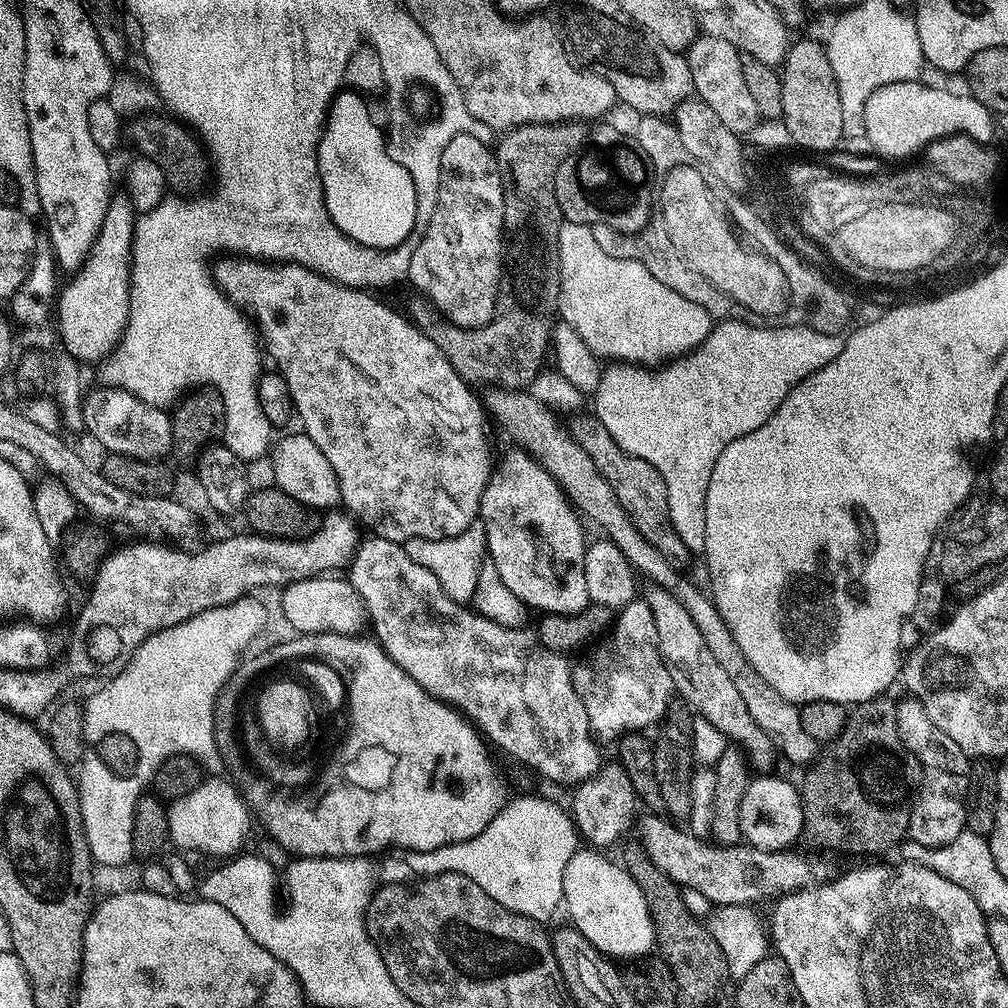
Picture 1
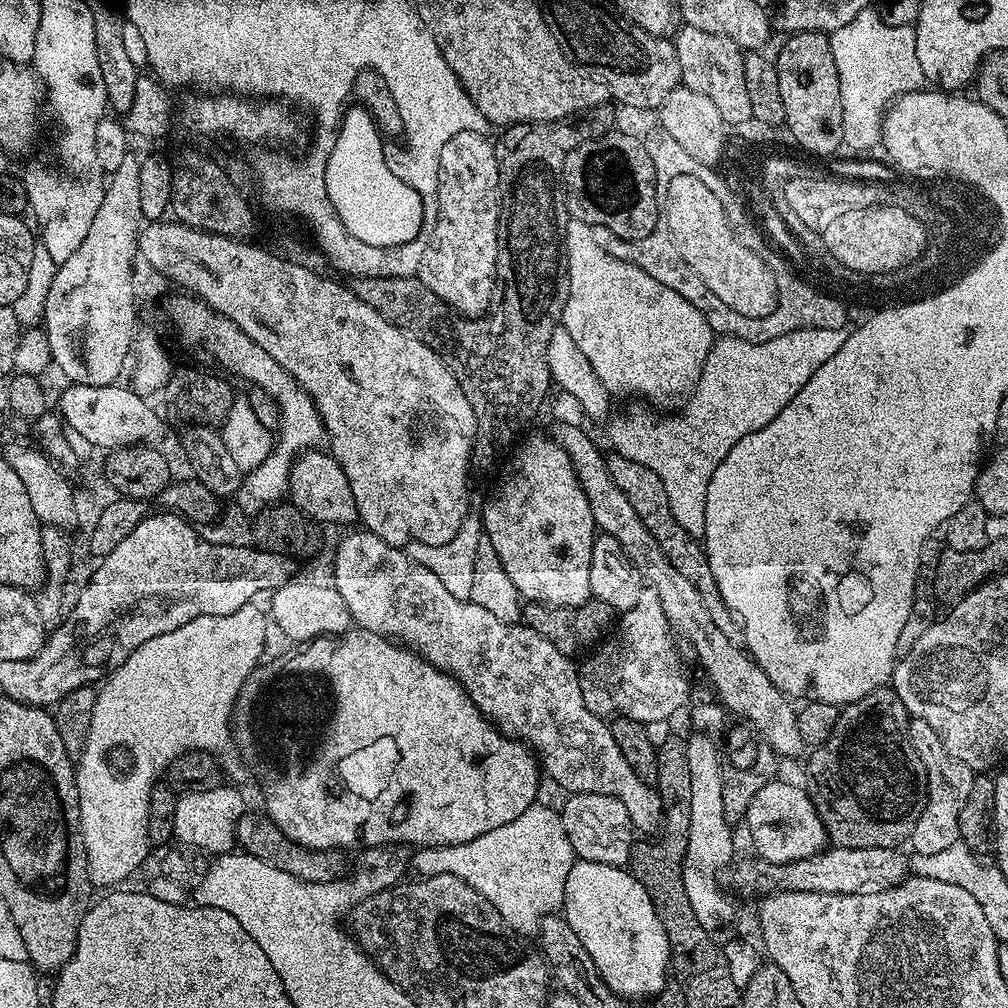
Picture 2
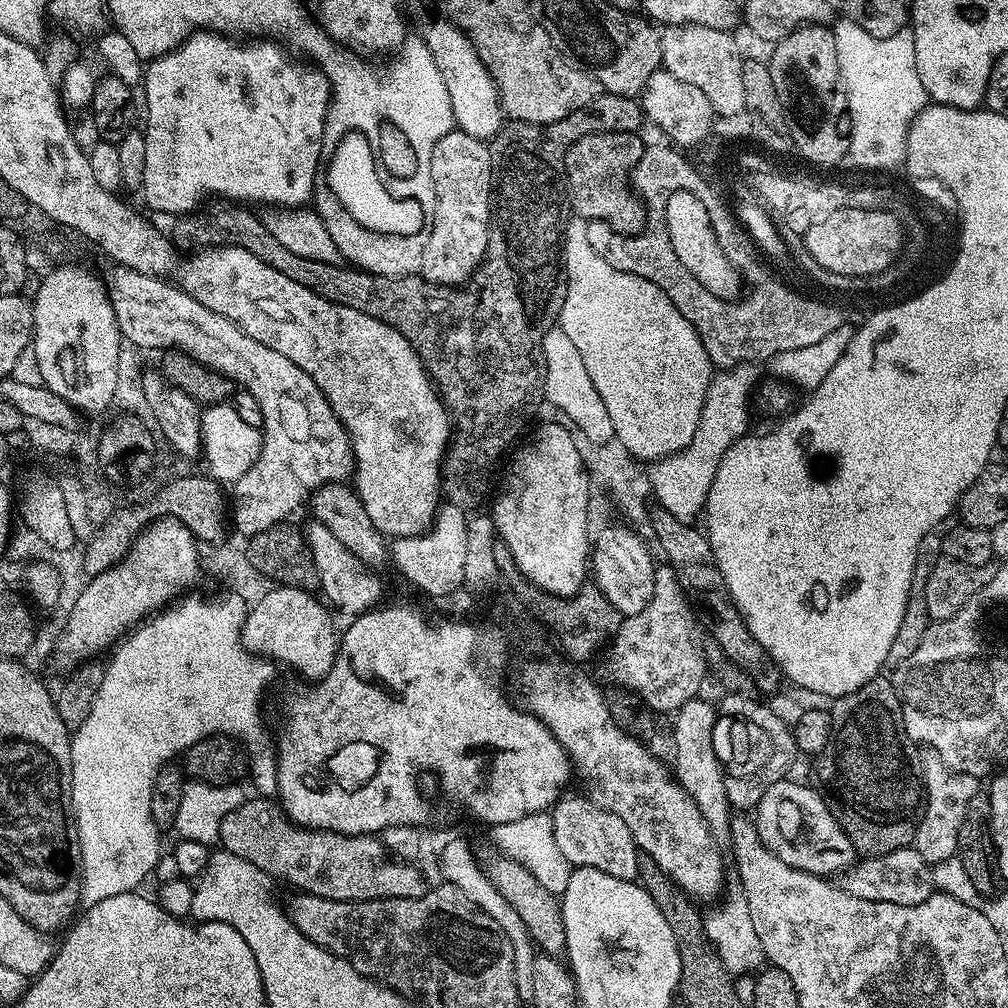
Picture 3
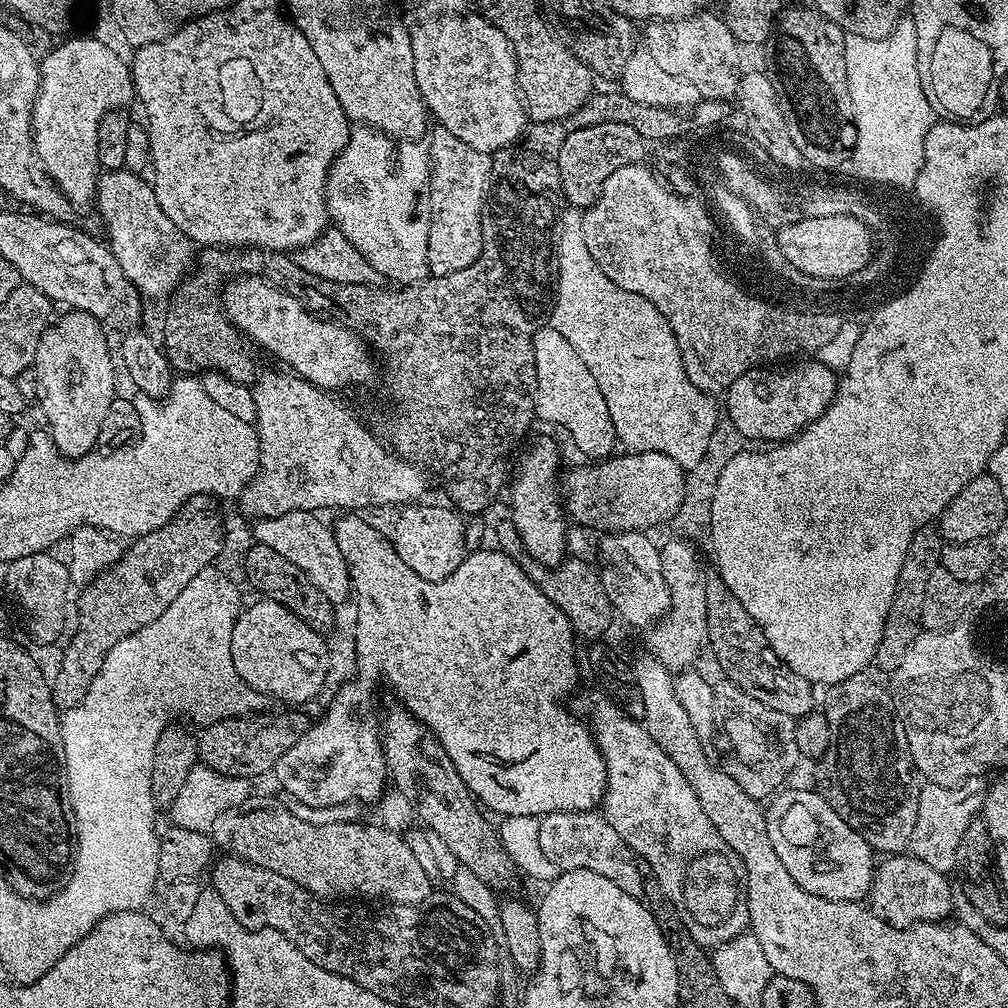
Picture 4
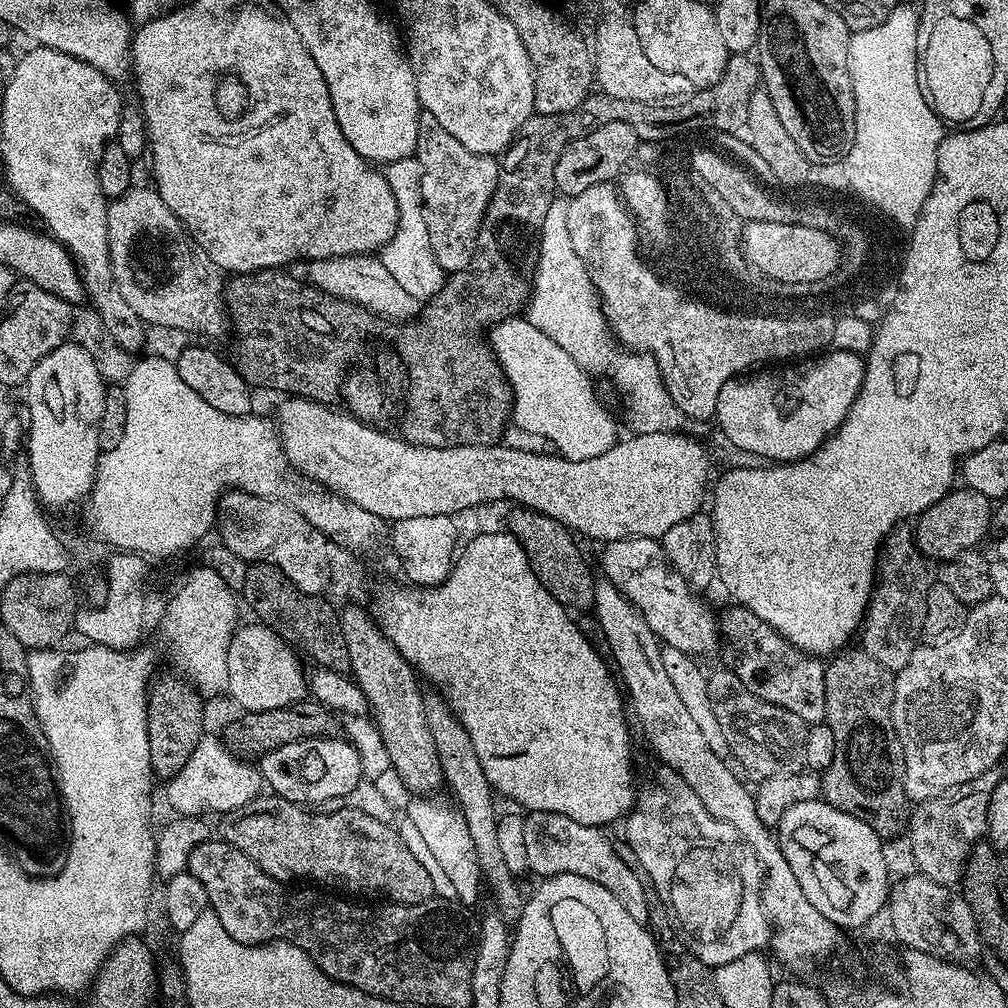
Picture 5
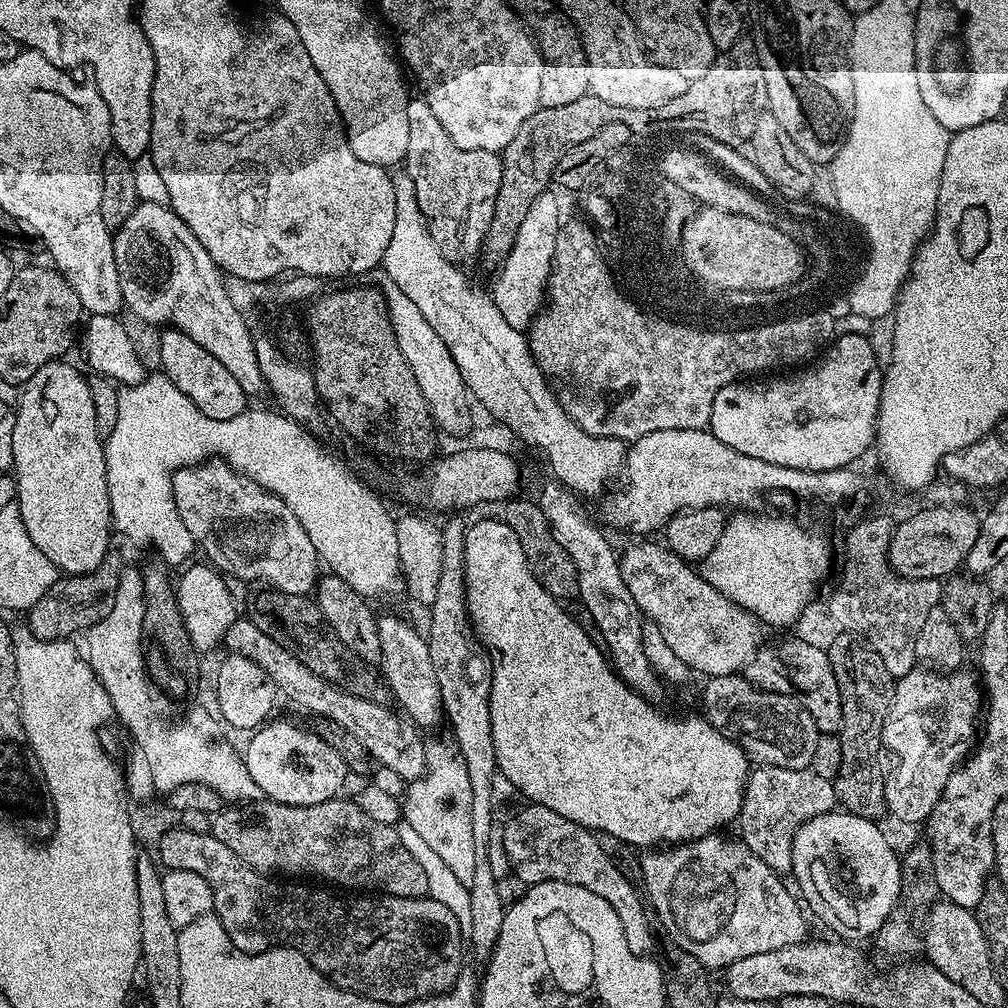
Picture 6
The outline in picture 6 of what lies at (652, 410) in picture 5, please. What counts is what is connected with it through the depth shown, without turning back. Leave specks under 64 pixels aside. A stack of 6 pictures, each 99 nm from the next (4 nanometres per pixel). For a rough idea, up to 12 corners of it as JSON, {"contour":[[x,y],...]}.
{"contour":[[560,200],[526,210],[490,288],[510,326],[527,329],[550,284]]}

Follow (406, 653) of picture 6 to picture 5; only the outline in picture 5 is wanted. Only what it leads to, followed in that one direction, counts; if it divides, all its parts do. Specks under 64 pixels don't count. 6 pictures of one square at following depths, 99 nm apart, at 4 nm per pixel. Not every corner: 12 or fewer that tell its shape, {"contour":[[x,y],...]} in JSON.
{"contour":[[439,695],[423,697],[447,787],[474,838],[495,911],[520,919],[526,896],[506,866],[494,789]]}

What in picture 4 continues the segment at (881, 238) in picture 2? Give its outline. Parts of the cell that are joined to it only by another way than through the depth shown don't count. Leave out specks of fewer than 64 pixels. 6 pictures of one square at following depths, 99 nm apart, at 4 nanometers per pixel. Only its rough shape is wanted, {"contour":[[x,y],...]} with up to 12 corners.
{"contour":[[856,220],[786,226],[784,263],[801,277],[843,276],[867,259]]}

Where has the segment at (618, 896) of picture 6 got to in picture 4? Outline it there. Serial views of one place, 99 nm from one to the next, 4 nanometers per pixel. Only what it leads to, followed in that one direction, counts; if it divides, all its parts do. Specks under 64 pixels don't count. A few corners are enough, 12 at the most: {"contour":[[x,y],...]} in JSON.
{"contour":[[599,811],[539,817],[558,870],[643,897],[638,857]]}

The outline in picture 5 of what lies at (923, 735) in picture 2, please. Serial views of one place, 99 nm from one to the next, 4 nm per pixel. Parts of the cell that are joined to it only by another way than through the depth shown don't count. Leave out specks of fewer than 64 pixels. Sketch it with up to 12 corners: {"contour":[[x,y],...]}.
{"contour":[[994,767],[966,790],[915,805],[906,825],[919,875],[963,881],[988,831]]}

